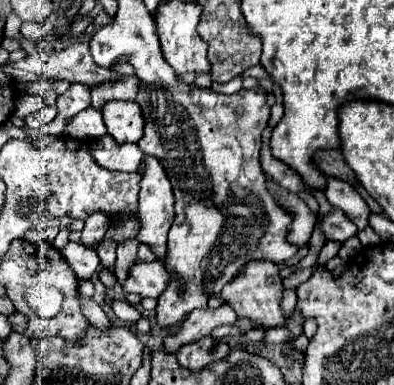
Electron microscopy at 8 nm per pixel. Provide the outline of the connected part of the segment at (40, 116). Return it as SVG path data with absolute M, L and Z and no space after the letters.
M44 105L42 109L38 109L38 111L30 113L28 117L24 117L24 121L26 121L26 129L40 129L40 127L48 125L50 121L54 121L56 113L58 113L58 111L56 111L56 107Z

